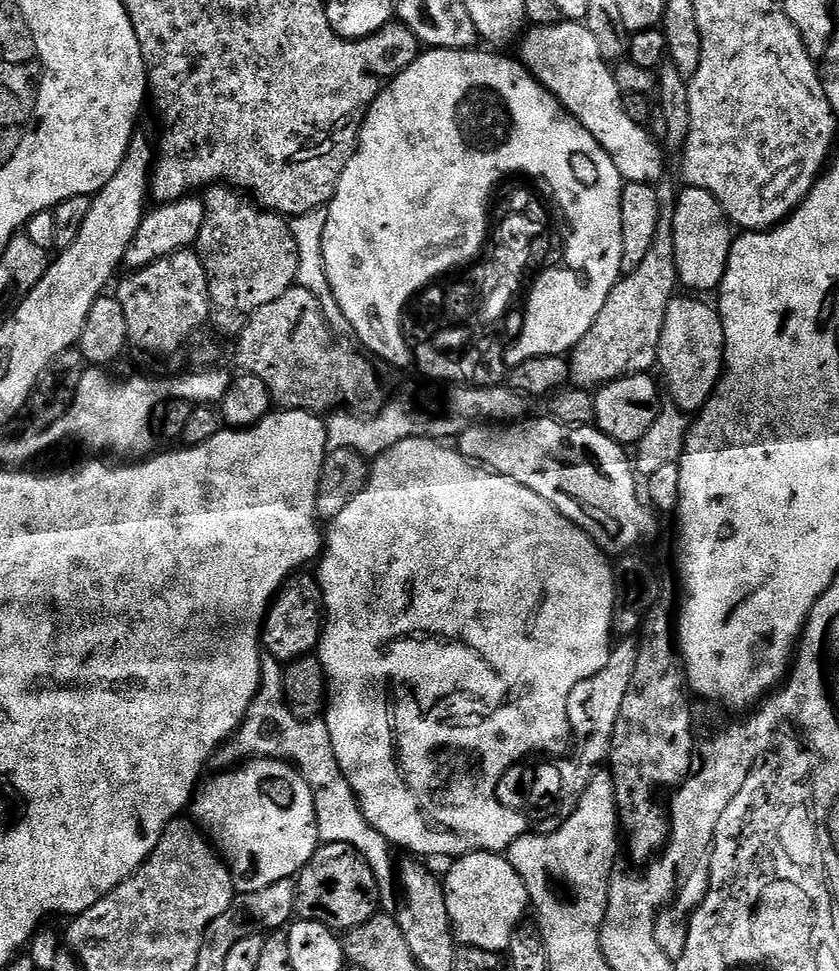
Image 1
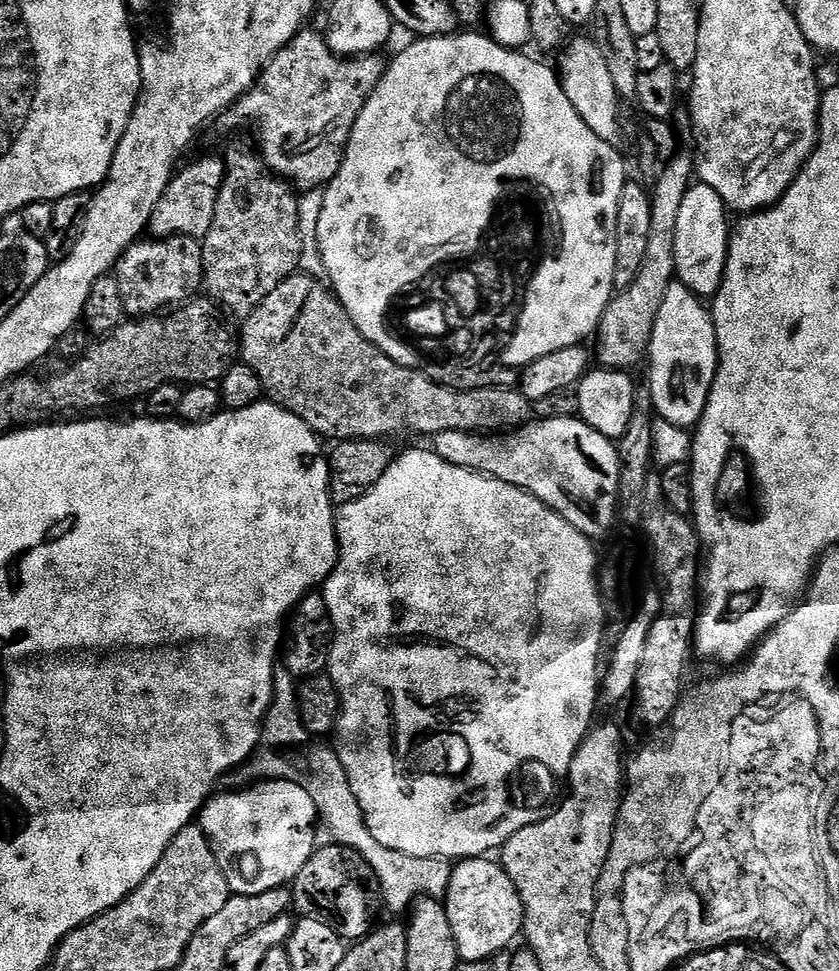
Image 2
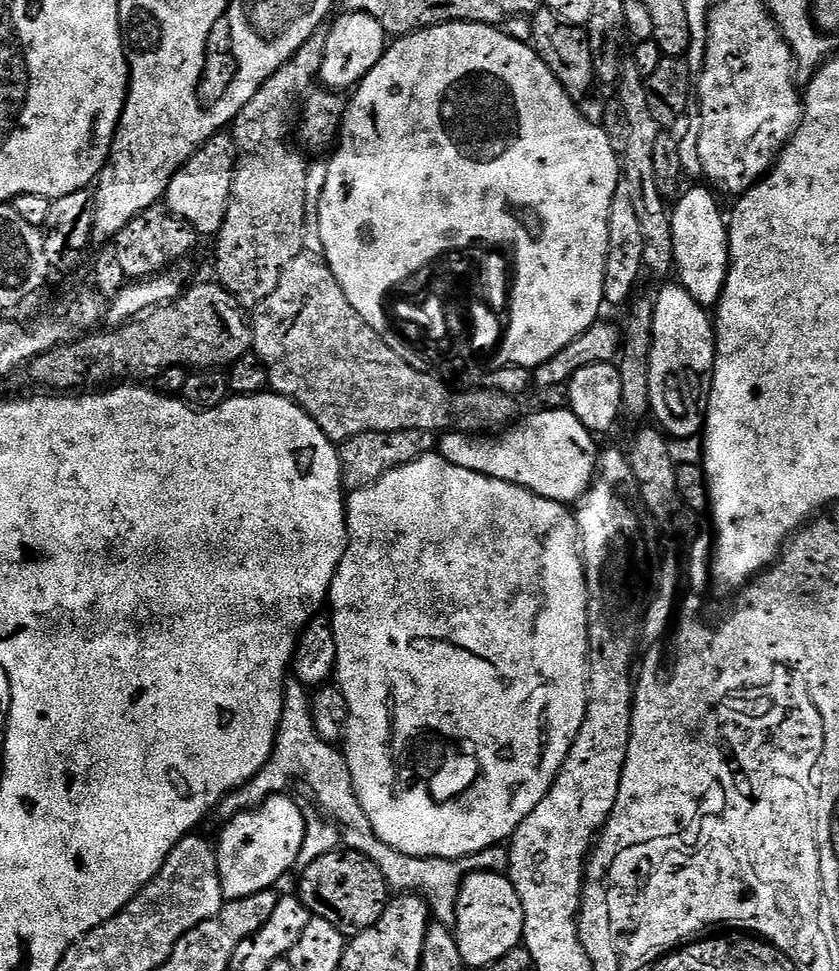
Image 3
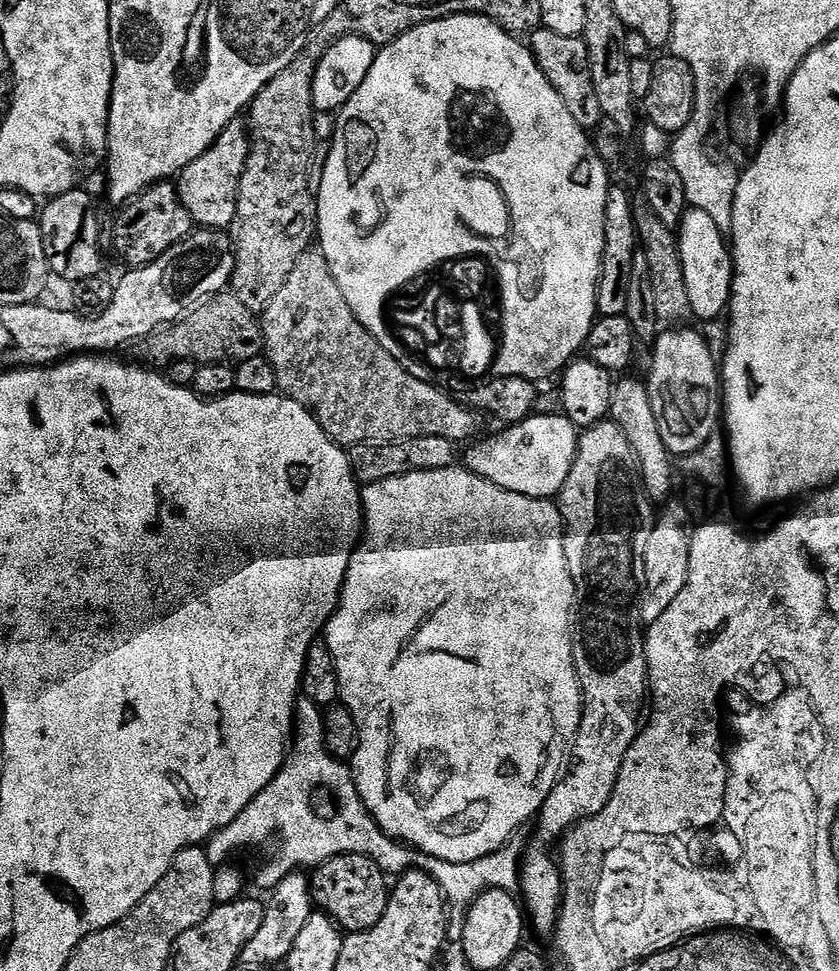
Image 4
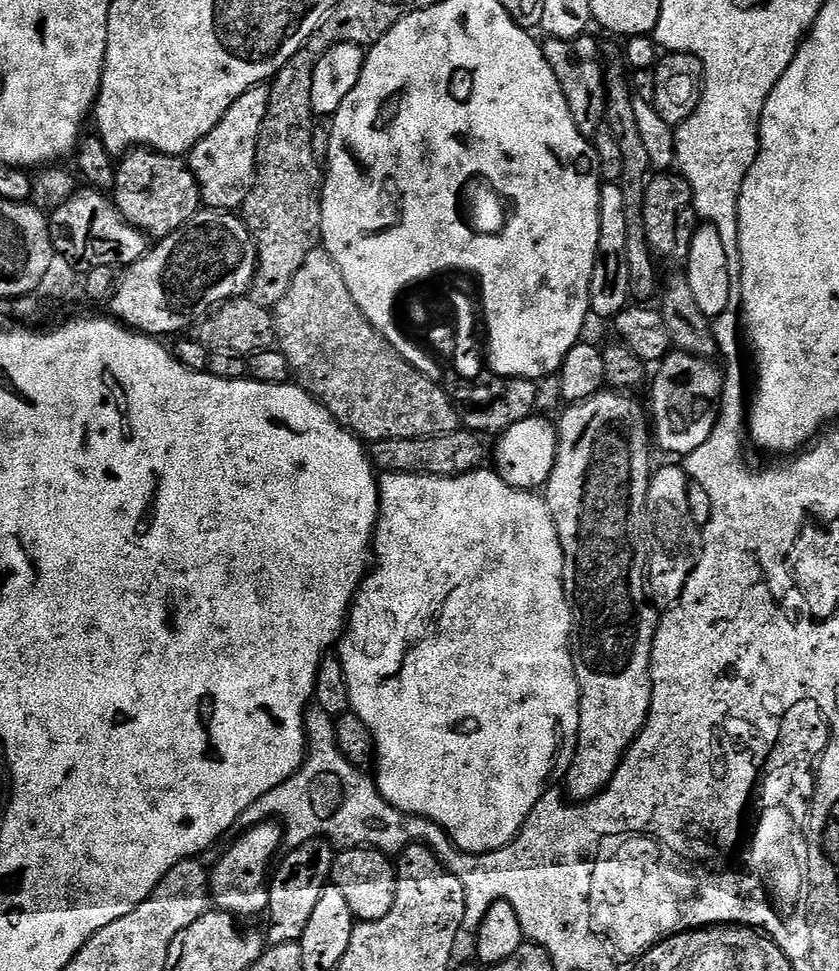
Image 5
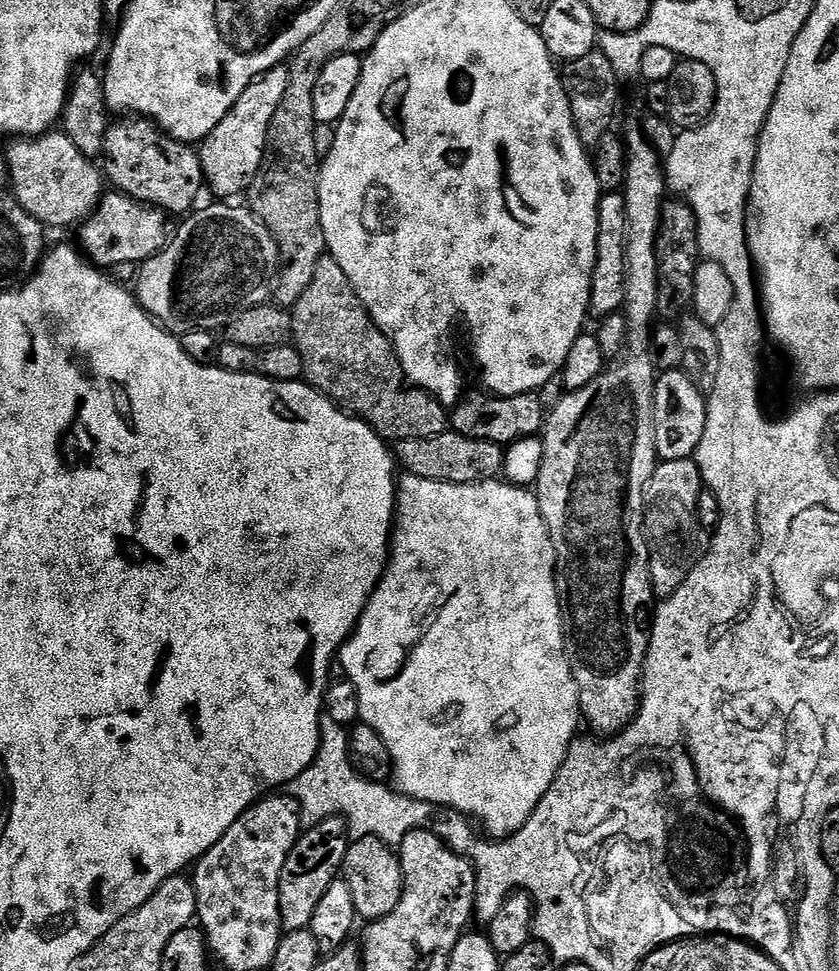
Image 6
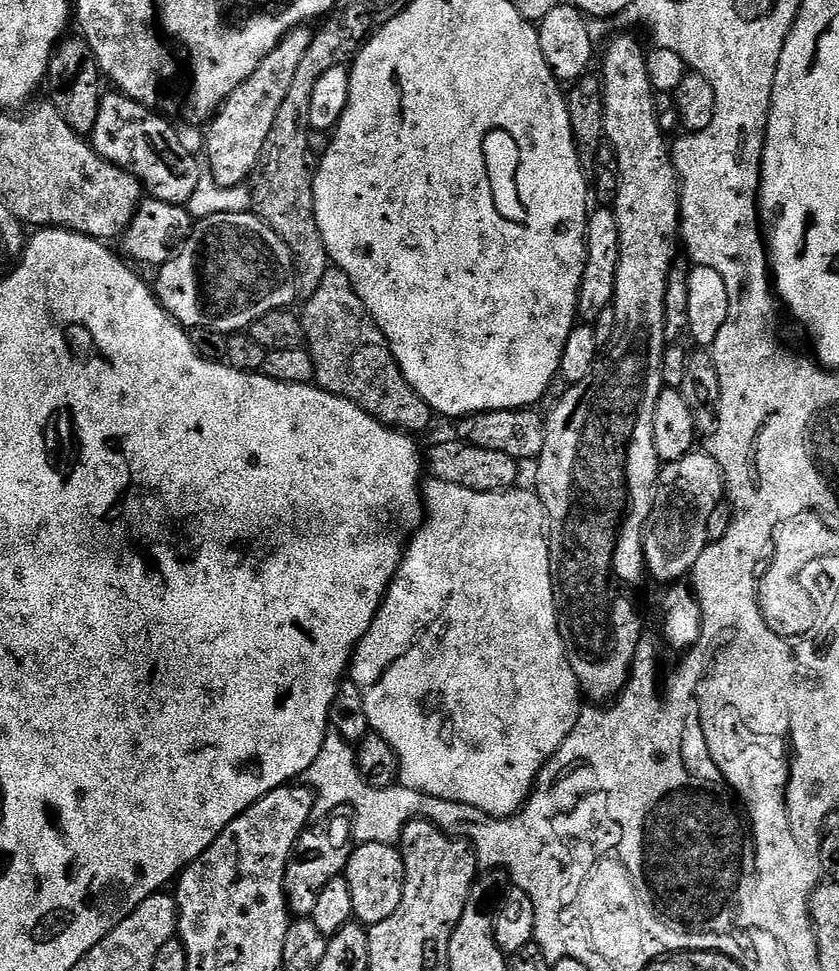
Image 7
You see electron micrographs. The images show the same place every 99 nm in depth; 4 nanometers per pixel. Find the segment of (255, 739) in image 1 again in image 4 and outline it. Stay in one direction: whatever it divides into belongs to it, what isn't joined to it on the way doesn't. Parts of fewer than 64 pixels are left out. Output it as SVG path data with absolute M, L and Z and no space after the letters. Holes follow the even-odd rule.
M301 698L296 701L296 723L294 725L294 743L288 753L288 759L284 761L280 768L280 773L230 822L230 826L220 828L212 835L211 840L207 841L206 851L210 862L214 866L224 866L235 852L240 852L243 848L256 848L259 844L268 844L272 839L277 840L276 849L272 852L272 857L261 866L256 872L256 884L265 890L271 890L282 882L291 872L306 868L306 864L319 866L332 856L341 856L344 852L353 852L369 856L375 860L376 865L386 874L403 874L409 871L408 864L409 849L394 836L388 835L379 824L375 817L364 805L363 798L356 788L356 779L352 777L352 769L341 757L332 755L324 734L324 712L321 705L315 704L313 700ZM513 838L492 852L489 856L478 858L474 862L448 862L446 860L429 859L426 864L427 871L431 872L432 877L438 881L443 888L445 897L450 905L451 924L448 930L448 940L454 942L463 941L464 922L463 919L468 915L468 907L472 901L476 900L488 888L515 889L520 883L520 858L524 855L526 844L520 838Z

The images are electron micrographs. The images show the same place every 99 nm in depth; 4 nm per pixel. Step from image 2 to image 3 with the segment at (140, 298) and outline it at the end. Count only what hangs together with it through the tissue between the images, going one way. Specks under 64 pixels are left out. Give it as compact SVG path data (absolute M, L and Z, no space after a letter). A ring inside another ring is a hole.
M157 206L140 212L115 238L120 265L129 281L146 280L160 272L179 265L187 252L196 248L198 233L180 216L168 211L167 207Z

